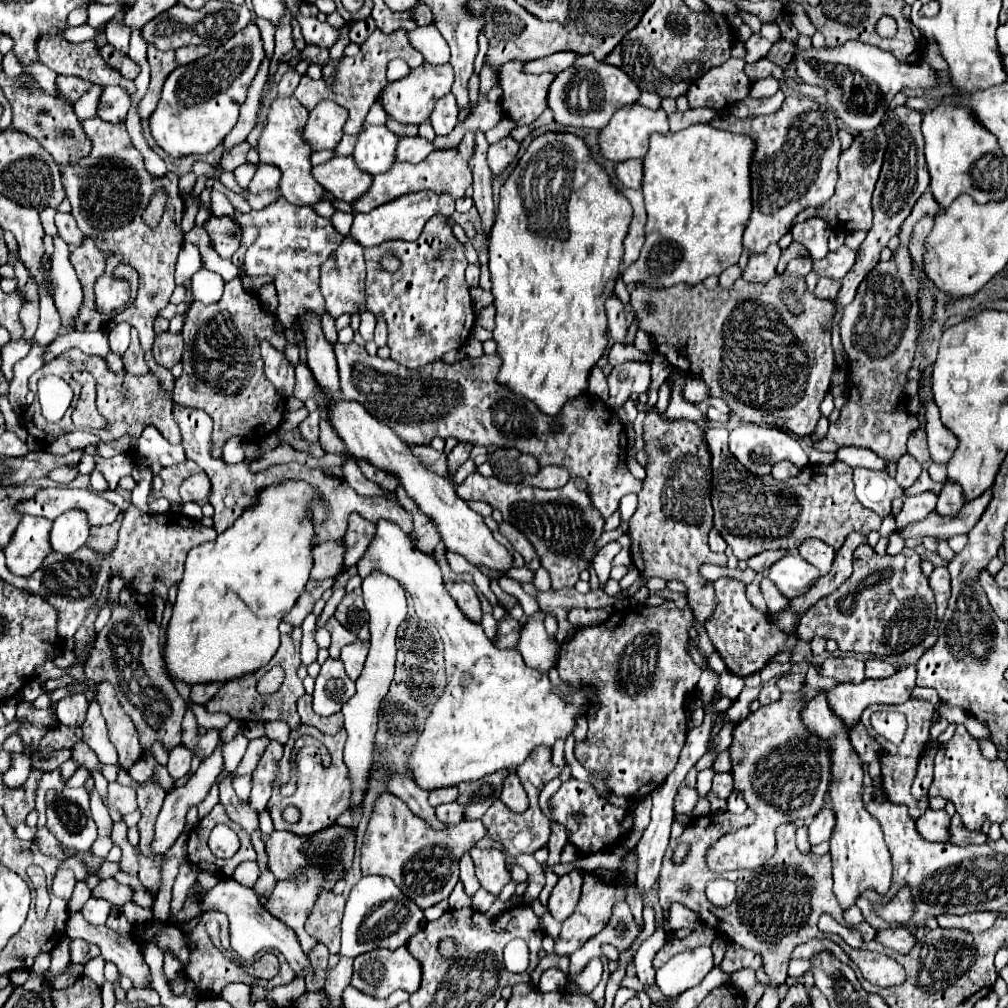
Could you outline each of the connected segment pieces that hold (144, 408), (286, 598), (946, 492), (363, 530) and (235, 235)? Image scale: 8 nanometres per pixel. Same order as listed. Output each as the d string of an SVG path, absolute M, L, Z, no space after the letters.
M68 349L64 353L60 353L54 361L46 363L40 371L36 371L32 377L30 377L30 391L34 394L37 393L38 379L44 377L44 375L58 375L62 377L64 381L72 383L72 373L76 369L84 369L88 373L94 375L96 379L96 389L98 389L98 397L96 397L96 407L100 411L100 415L104 417L106 421L106 427L104 429L96 429L96 435L108 443L108 441L114 441L126 433L130 433L134 437L132 441L132 447L136 447L136 439L138 435L142 433L142 429L146 425L154 425L170 443L180 443L180 431L178 431L178 425L176 421L172 419L172 411L168 407L168 393L164 389L160 389L156 377L152 373L144 375L144 377L132 377L132 375L126 375L126 379L118 379L106 365L106 361L102 357L92 357L92 355L86 355L82 353L80 349Z
M302 479L270 485L258 493L256 503L246 507L232 527L220 533L214 541L202 543L188 553L180 593L166 629L168 641L164 661L172 679L182 679L188 685L230 681L264 667L272 659L280 647L278 625L302 595L314 567L312 549L316 543L314 513L310 505L316 499L322 501L322 495L316 489L310 489Z
M950 479L944 481L942 491L938 495L938 505L936 512L940 515L956 515L958 511L962 511L962 507L968 501L962 497L962 487L958 487L958 483L950 483Z
M350 515L348 531L344 535L344 541L348 545L348 553L344 557L346 569L358 563L358 559L364 555L366 547L370 545L374 533L376 533L376 525L374 523L368 523L368 519L362 519L360 515Z
M222 215L222 217L210 217L206 223L204 223L204 229L208 231L210 235L210 241L212 241L212 247L216 249L216 253L220 257L232 257L240 243L242 243L242 227L228 215Z

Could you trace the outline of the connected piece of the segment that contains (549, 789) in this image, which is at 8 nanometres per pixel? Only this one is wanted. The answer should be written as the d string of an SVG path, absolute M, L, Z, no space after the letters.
M555 778L543 788L539 795L539 804L542 808L542 811L545 815L547 813L547 817L550 820L552 820L552 815L550 815L550 811L548 811L547 801L544 801L544 798L548 798L548 796L552 796L554 793L556 793L556 791L560 788L561 784L562 782L560 781L560 779Z

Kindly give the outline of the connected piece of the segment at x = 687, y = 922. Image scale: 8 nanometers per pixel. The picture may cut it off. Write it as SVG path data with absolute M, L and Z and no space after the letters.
M674 903L668 913L670 913L670 917L668 917L668 927L670 927L672 931L678 931L678 929L682 929L682 927L694 929L696 923L698 923L698 915L696 915L694 911L686 909L684 905Z

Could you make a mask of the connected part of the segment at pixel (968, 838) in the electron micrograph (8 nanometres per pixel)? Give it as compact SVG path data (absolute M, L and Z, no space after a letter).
M958 813L954 815L954 825L950 827L950 841L956 845L968 845L968 843L984 843L986 841L986 833L984 831L966 831L966 827L962 827L962 821L958 819Z

